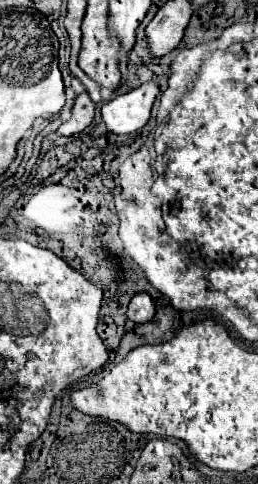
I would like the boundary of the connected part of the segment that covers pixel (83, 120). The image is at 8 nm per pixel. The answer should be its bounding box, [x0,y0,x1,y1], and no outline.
[57,92,95,136]

